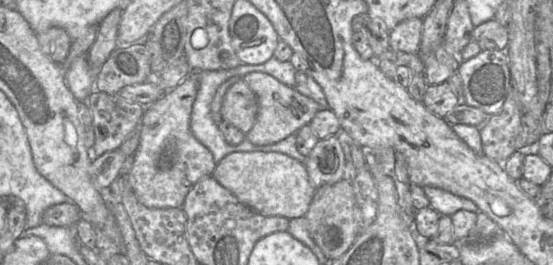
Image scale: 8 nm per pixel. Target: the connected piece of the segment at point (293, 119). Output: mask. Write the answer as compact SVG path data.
M251 72L242 77L242 80L255 93L258 101L256 122L245 135L245 139L254 145L263 146L282 141L291 134L297 133L304 125L309 124L315 114L322 109L313 99L302 95L266 73Z

